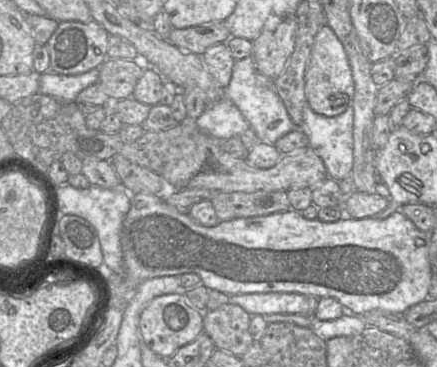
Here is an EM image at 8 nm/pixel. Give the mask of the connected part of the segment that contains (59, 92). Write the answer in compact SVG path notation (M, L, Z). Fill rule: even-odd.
M99 68L80 75L45 72L40 76L38 93L53 97L61 102L74 102L82 90L98 82Z

